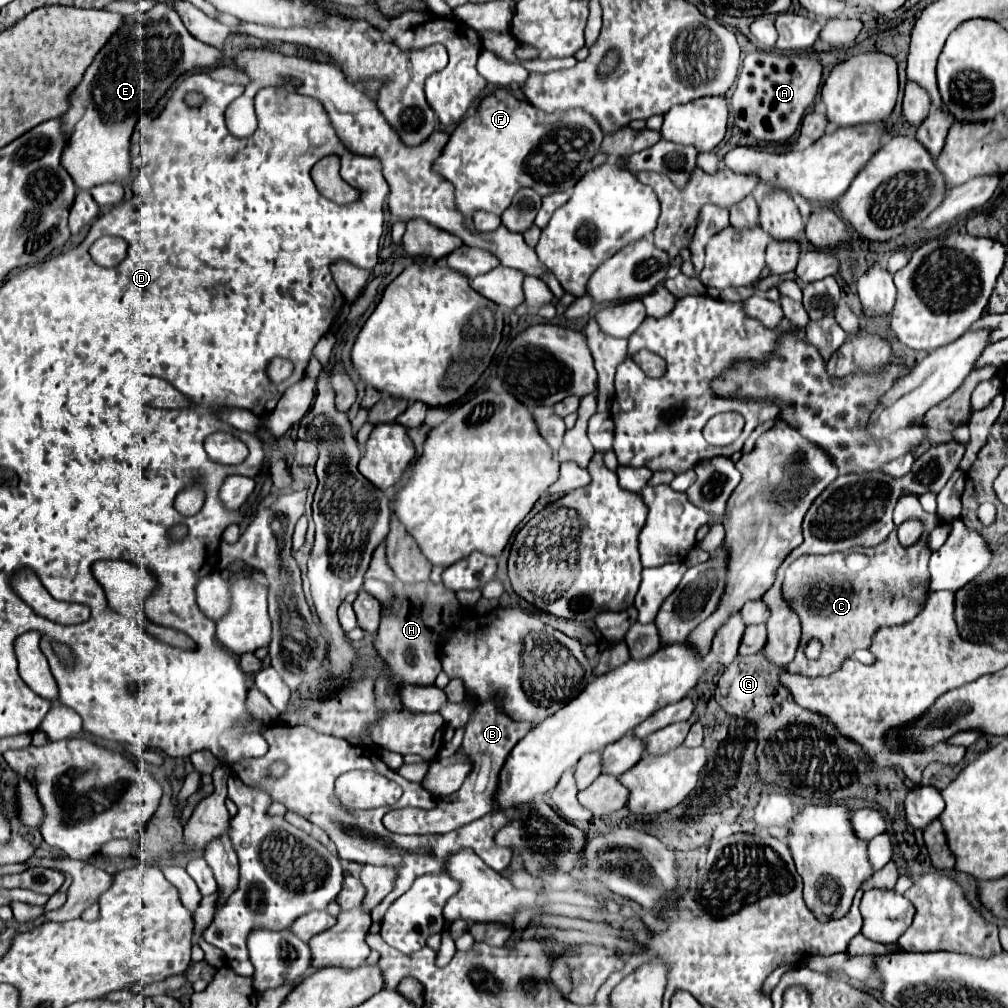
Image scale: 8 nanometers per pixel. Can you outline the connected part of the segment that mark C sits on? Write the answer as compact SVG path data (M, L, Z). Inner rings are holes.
M896 530L890 532L890 538L882 544L878 544L876 548L866 548L862 550L868 558L870 564L856 574L848 574L848 568L844 564L844 554L828 554L828 556L802 556L796 562L790 564L790 568L786 570L786 578L784 578L784 598L788 602L788 606L800 616L802 620L802 642L800 646L804 648L812 638L818 638L822 642L822 656L818 660L808 660L804 656L804 652L796 652L796 658L788 664L788 672L796 672L796 674L804 674L804 676L828 676L834 674L844 660L852 658L852 654L858 648L868 648L872 644L872 638L876 634L876 630L880 628L892 628L892 626L904 626L904 622L910 622L910 618L914 618L916 614L920 614L920 610L926 604L926 598L930 594L928 590L928 558L930 558L930 546L928 546L928 532L922 534L920 542L910 546L910 548L902 548L898 544L896 538ZM912 586L922 586L924 594L922 596L910 596L904 598L904 602L898 598L900 592L908 592Z

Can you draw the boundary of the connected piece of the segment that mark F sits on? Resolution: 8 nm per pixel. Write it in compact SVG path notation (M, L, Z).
M498 88L492 96L482 100L474 116L464 118L456 126L442 154L434 162L434 172L444 176L454 186L456 210L462 216L470 218L478 210L502 216L502 212L510 206L514 194L522 188L536 188L544 184L544 196L554 192L570 192L580 176L584 176L592 168L590 162L600 150L602 136L604 134L596 120L582 110L568 110L554 118L542 116L542 112L532 104L518 100L504 88Z

